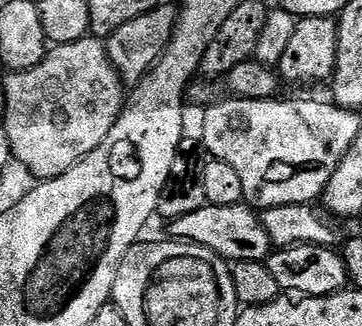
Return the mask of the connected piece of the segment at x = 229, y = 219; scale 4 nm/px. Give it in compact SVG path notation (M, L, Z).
M208 203L194 214L185 214L185 218L170 221L169 228L171 228L170 235L174 239L205 246L209 250L213 250L213 254L222 256L228 262L236 260L266 261L273 251L271 239L265 232L260 213L246 203L233 206L213 206Z

